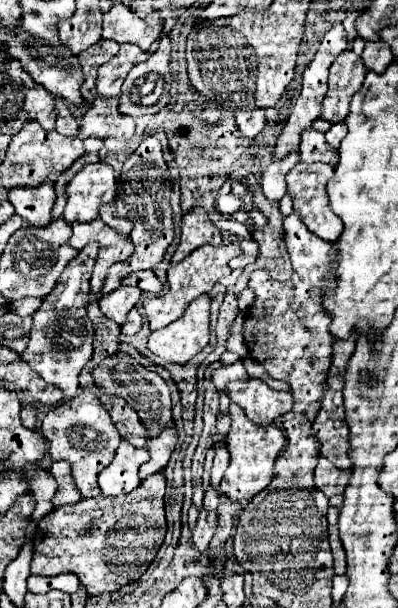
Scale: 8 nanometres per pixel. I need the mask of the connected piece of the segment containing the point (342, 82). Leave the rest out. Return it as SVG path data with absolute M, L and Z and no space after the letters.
M344 50L330 66L328 92L322 102L322 118L328 122L342 122L338 112L348 112L350 98L360 90L366 76L366 66L354 50Z

